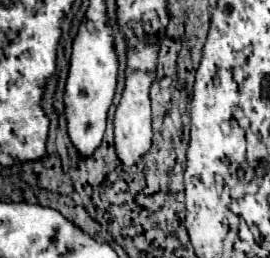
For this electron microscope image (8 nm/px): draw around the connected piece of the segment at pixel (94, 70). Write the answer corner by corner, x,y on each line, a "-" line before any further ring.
95,18
97,34
85,32
85,26
77,34
73,42
71,54
71,68
65,86
65,116
67,116
67,132
71,142
77,146
81,156
91,156
95,148
101,144
105,134
105,118
107,110
113,102
115,88
117,88
117,54
113,42
113,28
107,26
107,18

